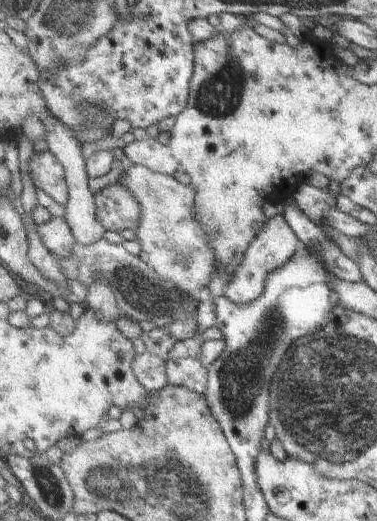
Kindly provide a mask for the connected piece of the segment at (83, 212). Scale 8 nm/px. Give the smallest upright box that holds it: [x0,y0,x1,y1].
[43,109,105,246]

